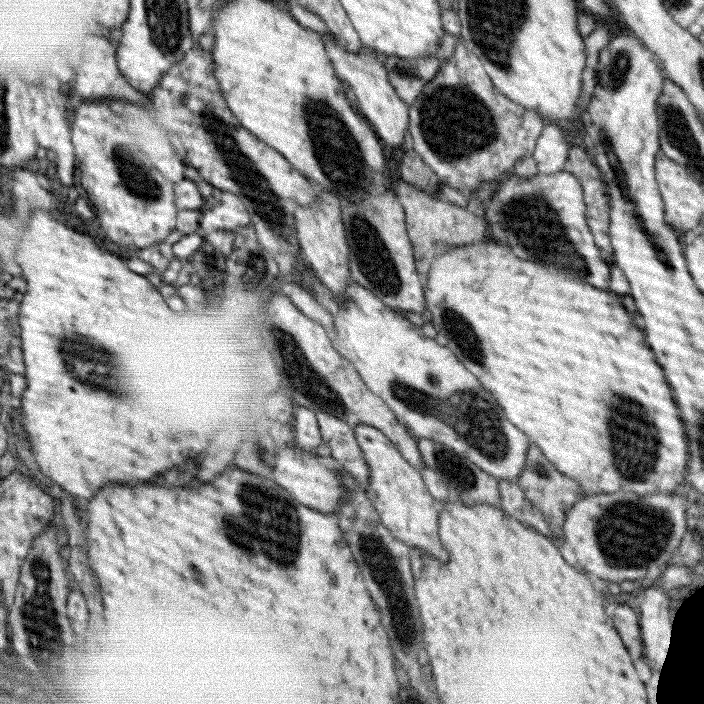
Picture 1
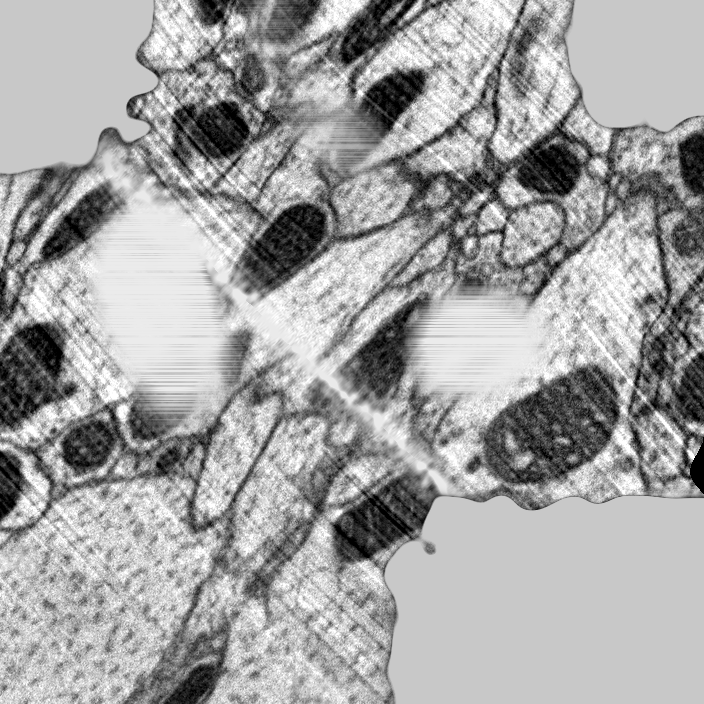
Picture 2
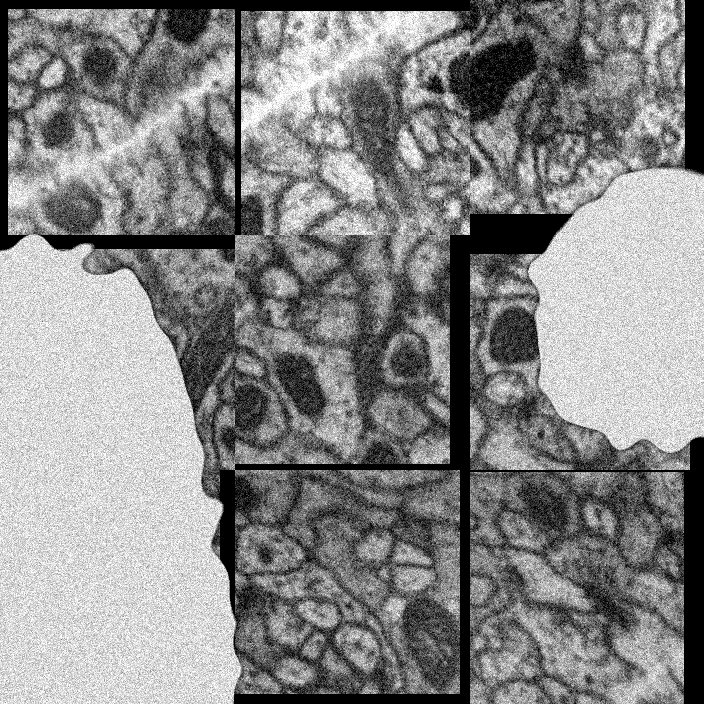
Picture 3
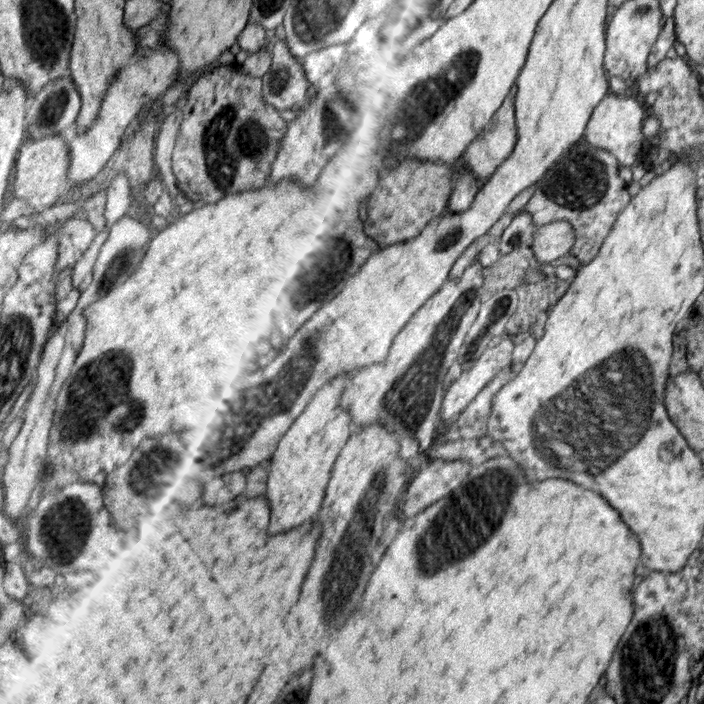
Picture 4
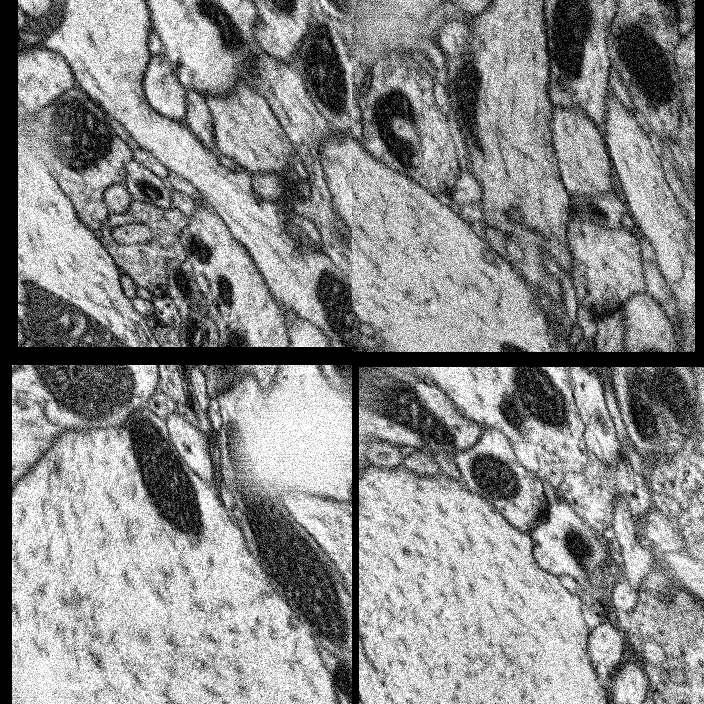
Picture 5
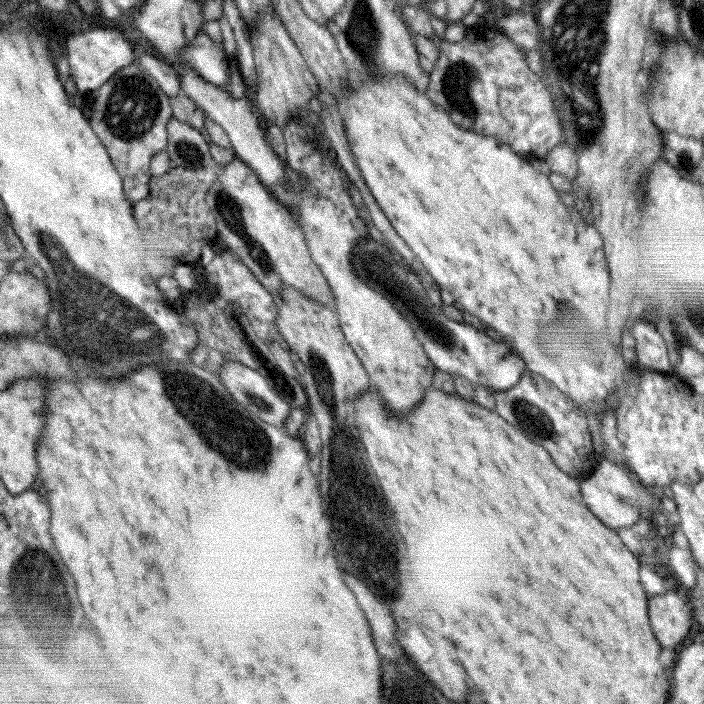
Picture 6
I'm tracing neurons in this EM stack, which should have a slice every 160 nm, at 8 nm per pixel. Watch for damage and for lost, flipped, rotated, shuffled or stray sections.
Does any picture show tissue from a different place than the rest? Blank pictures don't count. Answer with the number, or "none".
3

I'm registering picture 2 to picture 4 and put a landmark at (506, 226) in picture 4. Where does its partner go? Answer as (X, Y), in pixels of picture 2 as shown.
(493, 202)

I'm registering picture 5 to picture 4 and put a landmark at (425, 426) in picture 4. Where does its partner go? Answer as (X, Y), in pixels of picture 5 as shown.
(216, 407)

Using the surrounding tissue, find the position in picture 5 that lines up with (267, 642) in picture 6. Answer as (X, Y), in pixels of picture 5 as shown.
(216, 694)

